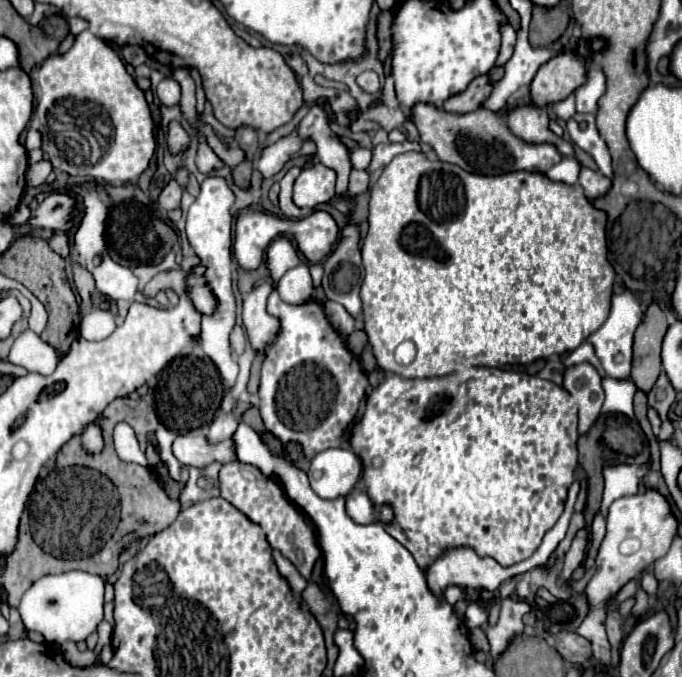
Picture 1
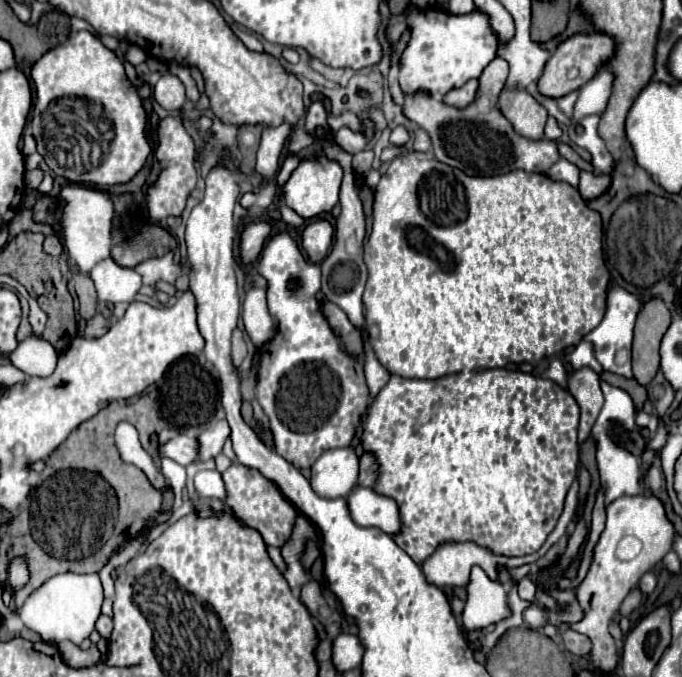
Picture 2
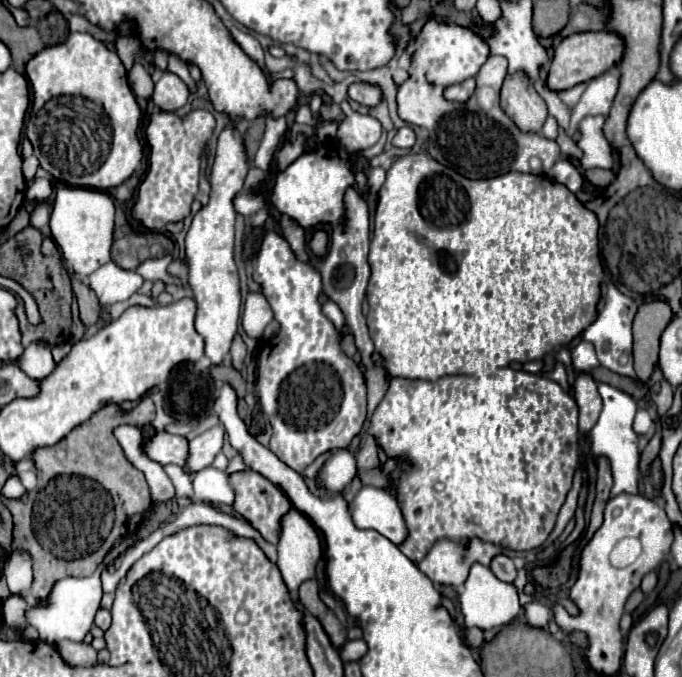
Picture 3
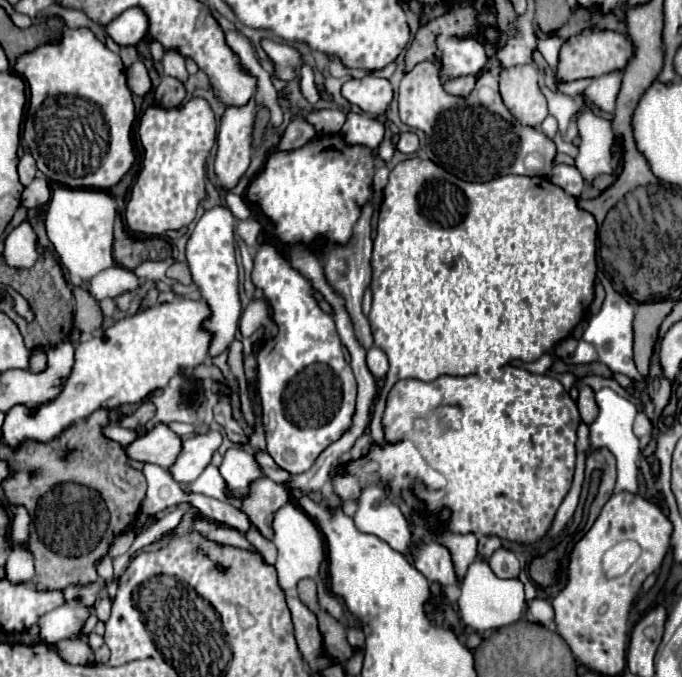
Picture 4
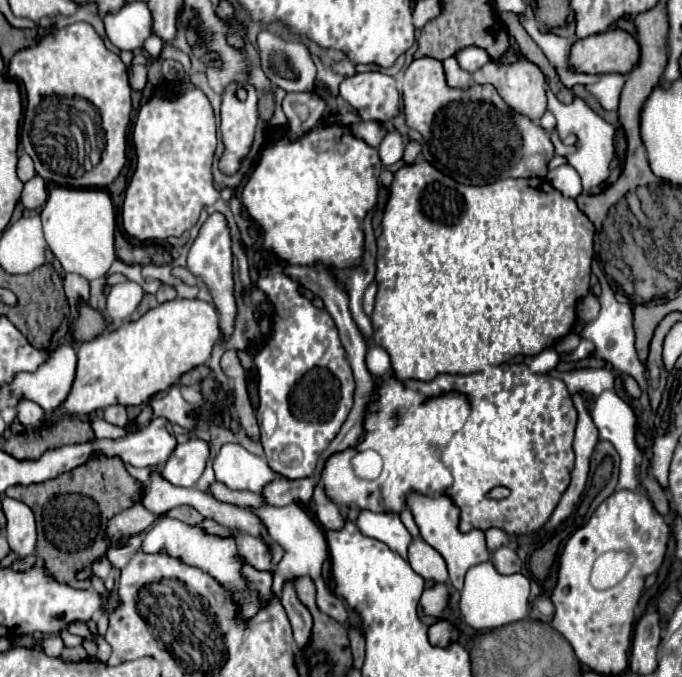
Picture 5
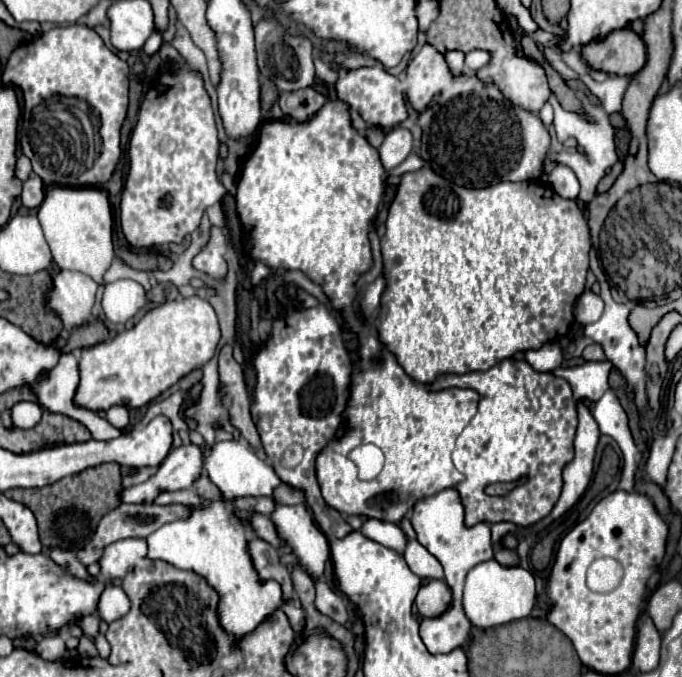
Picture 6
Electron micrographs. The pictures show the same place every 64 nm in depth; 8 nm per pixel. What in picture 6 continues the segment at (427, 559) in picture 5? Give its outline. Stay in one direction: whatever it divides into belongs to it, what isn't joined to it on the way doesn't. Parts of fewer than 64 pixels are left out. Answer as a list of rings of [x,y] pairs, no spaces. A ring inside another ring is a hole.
[[[408,540],[408,546],[404,550],[404,560],[408,564],[408,568],[420,576],[420,578],[442,578],[444,572],[442,572],[442,566],[440,562],[424,548],[418,544],[418,540]]]

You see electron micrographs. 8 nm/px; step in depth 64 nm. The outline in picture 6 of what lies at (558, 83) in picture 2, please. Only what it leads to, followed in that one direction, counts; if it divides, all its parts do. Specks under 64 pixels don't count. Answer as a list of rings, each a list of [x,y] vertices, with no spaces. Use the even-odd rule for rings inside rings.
[[[614,30],[600,42],[582,48],[584,58],[596,70],[618,76],[634,76],[646,64],[646,44],[634,30]]]

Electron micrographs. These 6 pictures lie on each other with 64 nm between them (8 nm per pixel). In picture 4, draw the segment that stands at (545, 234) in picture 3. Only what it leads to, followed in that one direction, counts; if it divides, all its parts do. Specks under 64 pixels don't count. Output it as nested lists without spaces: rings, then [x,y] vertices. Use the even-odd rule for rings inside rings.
[[[412,156],[400,162],[388,178],[384,188],[384,202],[378,218],[378,236],[374,238],[372,252],[372,310],[370,310],[370,326],[374,334],[374,344],[382,348],[390,360],[390,370],[386,374],[386,392],[398,380],[418,378],[424,382],[432,382],[442,374],[450,376],[468,376],[478,374],[488,368],[500,368],[510,360],[532,362],[540,358],[544,352],[552,350],[560,340],[568,338],[574,326],[582,320],[588,304],[594,300],[594,276],[596,276],[596,222],[592,214],[578,208],[576,198],[568,196],[562,188],[554,186],[548,178],[528,178],[528,176],[502,176],[484,184],[464,182],[440,166],[432,164],[426,158]]]

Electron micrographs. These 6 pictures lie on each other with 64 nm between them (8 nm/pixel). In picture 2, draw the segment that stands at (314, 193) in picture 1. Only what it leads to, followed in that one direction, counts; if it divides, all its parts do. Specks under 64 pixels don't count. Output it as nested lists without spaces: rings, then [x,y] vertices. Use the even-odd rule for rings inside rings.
[[[318,154],[310,160],[302,160],[298,168],[290,174],[286,184],[282,186],[282,198],[288,208],[292,208],[300,218],[312,220],[322,214],[332,214],[334,206],[340,202],[340,184],[344,178],[344,170],[336,160],[328,160],[326,154]]]

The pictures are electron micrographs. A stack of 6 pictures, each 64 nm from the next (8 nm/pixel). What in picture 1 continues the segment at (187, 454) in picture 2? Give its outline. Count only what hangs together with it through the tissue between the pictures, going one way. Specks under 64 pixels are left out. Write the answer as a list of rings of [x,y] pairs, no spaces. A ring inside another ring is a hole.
[[[204,434],[178,436],[172,444],[172,454],[178,458],[180,464],[196,468],[202,468],[214,460],[220,464],[236,460],[232,440],[224,440],[224,444],[216,444],[216,448],[212,448],[212,444],[208,444]]]

